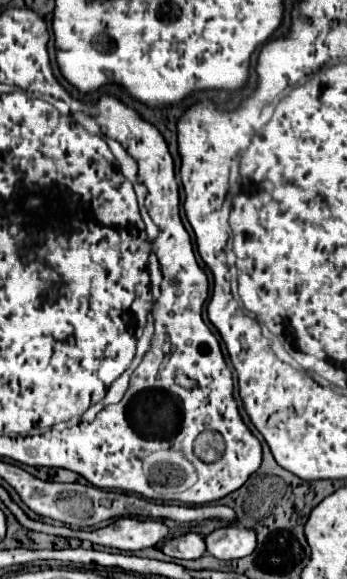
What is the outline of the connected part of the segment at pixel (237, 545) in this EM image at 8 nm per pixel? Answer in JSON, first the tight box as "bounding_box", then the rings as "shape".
{"bounding_box":[205,527,257,561],"shape":[[[221,527],[205,535],[207,553],[221,561],[243,559],[257,547],[255,533],[245,527]]]}

